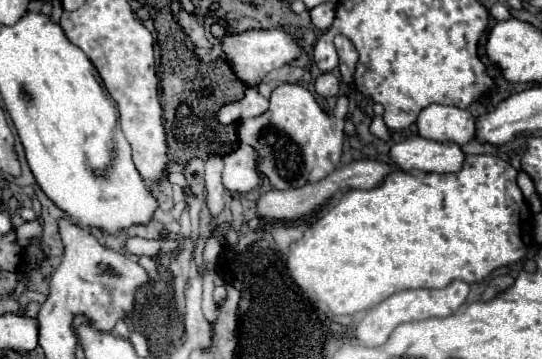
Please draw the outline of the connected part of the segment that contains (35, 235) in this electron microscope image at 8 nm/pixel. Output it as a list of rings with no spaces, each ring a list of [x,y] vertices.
[[[38,219],[26,221],[20,227],[16,227],[16,243],[20,247],[28,247],[34,239],[42,239],[42,225],[38,223]]]

